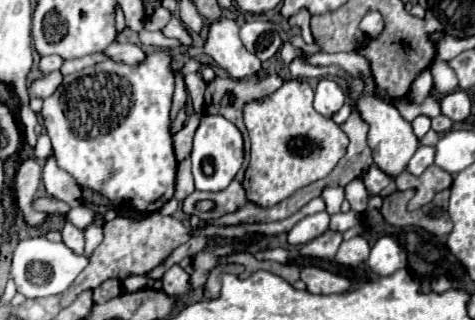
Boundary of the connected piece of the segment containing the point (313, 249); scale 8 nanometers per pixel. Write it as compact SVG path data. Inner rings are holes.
M325 231L323 235L319 235L317 239L305 243L301 247L301 255L303 257L317 257L317 259L327 259L327 261L333 261L339 245L343 241L343 235L341 233L335 233L335 231Z

